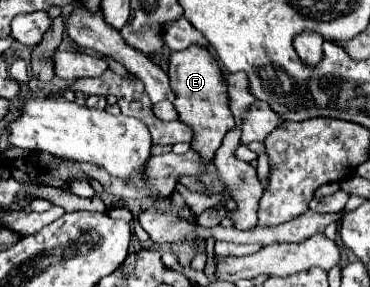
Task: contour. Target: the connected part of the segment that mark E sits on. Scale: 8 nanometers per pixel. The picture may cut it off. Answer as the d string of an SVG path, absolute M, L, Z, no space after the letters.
M189 45L185 51L173 51L169 55L167 75L177 95L173 105L179 113L179 121L189 123L195 131L195 139L191 147L197 149L205 161L211 161L225 133L235 125L231 107L229 107L229 95L227 95L227 83L225 83L223 71L219 69L217 61L211 57L211 53L205 47Z

